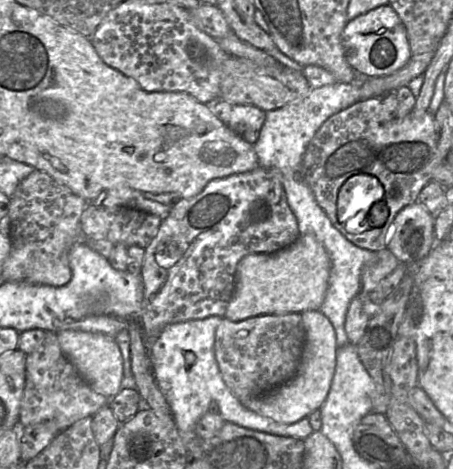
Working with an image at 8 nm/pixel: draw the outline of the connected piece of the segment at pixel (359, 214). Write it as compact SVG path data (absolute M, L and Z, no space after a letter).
M355 174L341 186L337 198L337 213L341 222L361 228L368 220L371 207L384 196L384 187L374 176Z

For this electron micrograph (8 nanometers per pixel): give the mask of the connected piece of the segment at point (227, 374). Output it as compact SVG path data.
M301 313L262 315L233 322L223 317L216 329L215 357L226 385L242 401L263 396L291 380L305 343Z

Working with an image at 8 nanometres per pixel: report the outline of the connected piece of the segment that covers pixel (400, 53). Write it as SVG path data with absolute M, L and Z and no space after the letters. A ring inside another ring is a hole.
M389 4L378 6L349 20L342 31L341 42L347 62L358 75L364 77L391 74L403 67L412 56L406 28Z

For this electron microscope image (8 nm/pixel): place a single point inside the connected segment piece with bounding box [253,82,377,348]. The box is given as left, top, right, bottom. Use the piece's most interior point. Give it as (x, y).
(287, 131)

